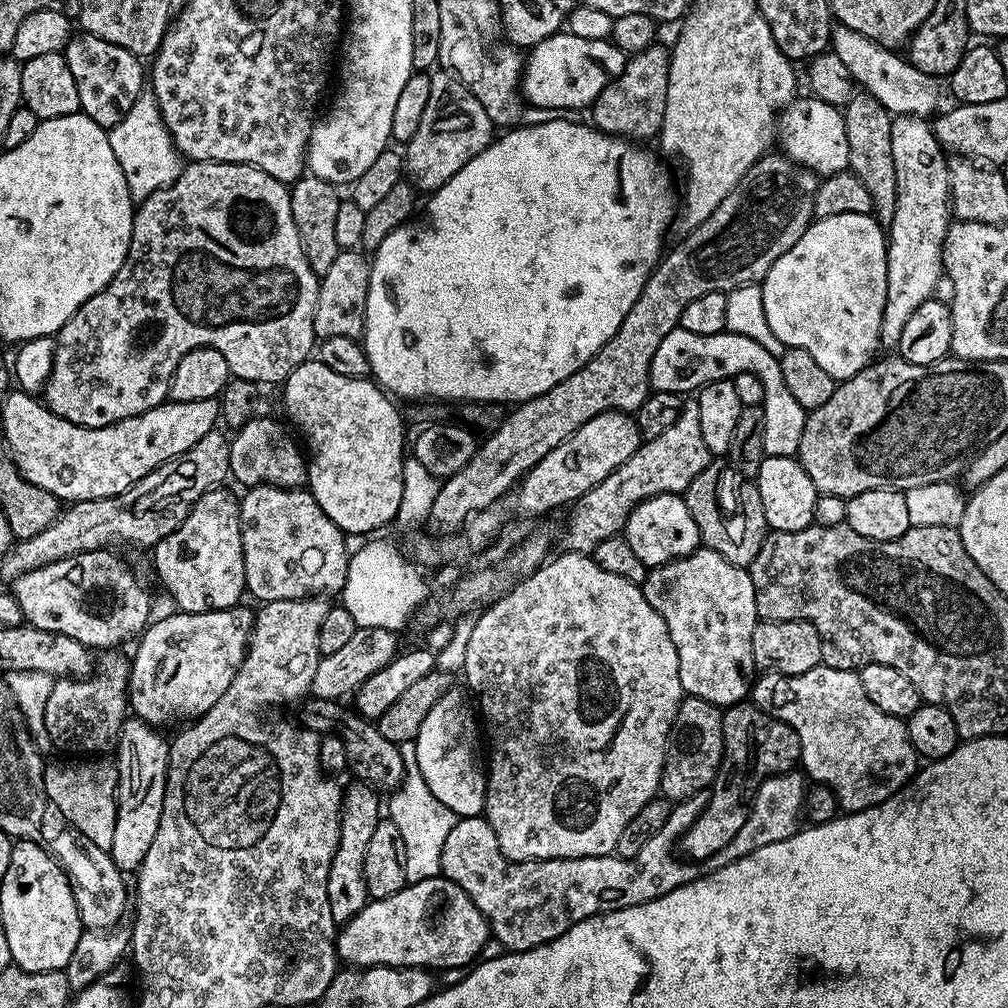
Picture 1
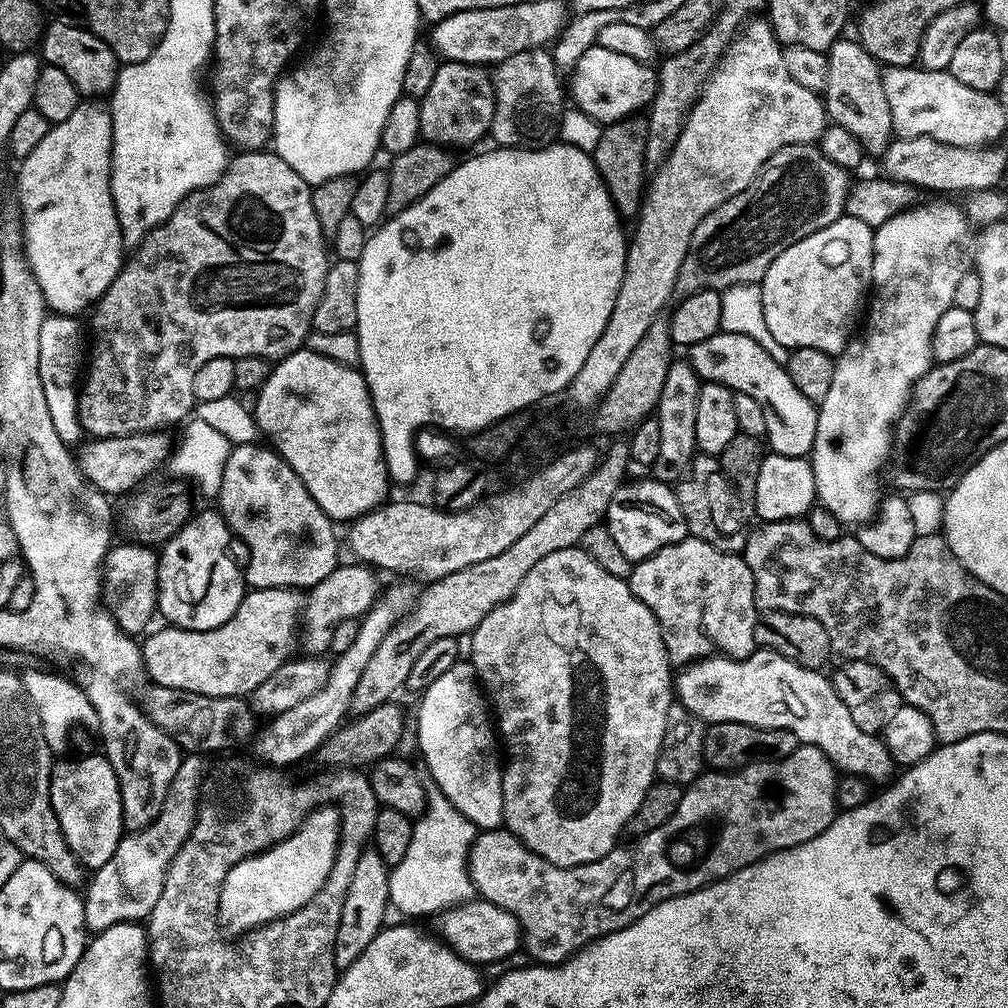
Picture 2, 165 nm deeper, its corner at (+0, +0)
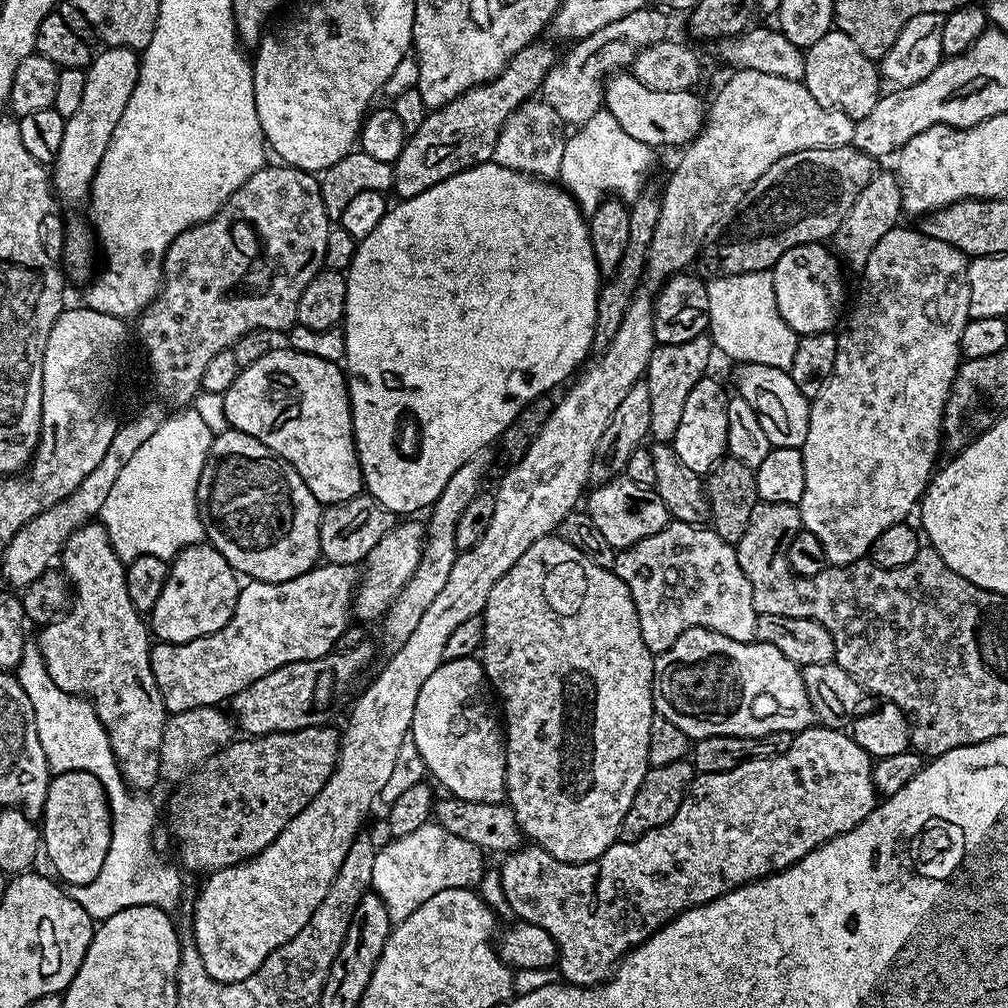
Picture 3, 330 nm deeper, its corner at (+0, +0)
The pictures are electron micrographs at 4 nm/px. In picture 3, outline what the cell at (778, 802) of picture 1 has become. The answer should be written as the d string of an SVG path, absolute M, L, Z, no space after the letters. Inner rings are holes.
M836 726L803 728L793 735L790 750L786 750L781 756L761 756L754 760L744 760L738 766L727 770L701 771L688 787L682 806L678 806L678 814L674 814L670 822L650 830L632 844L623 842L611 844L598 859L591 860L589 864L567 864L554 858L546 850L535 846L521 846L515 852L507 853L503 857L504 865L500 868L500 888L504 891L504 900L512 907L512 912L516 915L513 917L519 918L525 924L542 926L542 930L546 930L546 934L554 938L558 957L558 976L563 983L577 984L580 988L595 988L596 985L607 981L616 965L636 945L646 942L663 924L673 920L686 909L710 902L730 890L741 888L744 884L751 884L753 880L761 880L764 876L781 872L783 868L789 868L790 865L797 864L802 858L806 858L806 854L810 854L827 840L833 840L836 836L846 834L851 828L858 826L858 822L862 822L869 816L878 803L878 793L872 781L873 763L873 757L869 756L866 750L862 750L862 746L858 746L858 742L854 742L847 731Z

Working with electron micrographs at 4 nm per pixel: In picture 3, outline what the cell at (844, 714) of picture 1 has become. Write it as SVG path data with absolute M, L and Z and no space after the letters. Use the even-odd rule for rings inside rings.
M709 628L686 630L678 638L678 642L674 642L674 646L670 646L670 650L661 652L655 657L652 665L652 702L658 715L666 718L666 722L674 722L674 726L678 726L678 730L682 730L682 734L686 734L689 741L692 742L711 736L768 736L771 732L791 732L795 734L802 731L803 728L813 727L814 724L812 703L806 694L806 686L802 682L800 668L794 662L790 662L790 658L786 658L786 654L782 654L782 650L759 642L750 644L734 642L734 638L726 638Z

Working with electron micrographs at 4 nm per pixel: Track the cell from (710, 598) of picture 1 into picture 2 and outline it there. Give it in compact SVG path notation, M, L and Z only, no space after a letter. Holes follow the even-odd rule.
M689 534L684 539L658 550L650 558L635 561L627 582L632 587L633 594L654 614L662 630L666 654L673 665L687 666L693 660L703 660L713 654L730 656L733 660L745 660L757 651L758 609L754 598L754 578L743 555L723 552L710 546L710 542L702 542Z

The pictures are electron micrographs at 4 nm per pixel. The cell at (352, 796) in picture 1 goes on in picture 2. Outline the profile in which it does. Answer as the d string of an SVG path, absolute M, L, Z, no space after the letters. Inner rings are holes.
M369 846L358 858L358 866L354 870L354 878L350 882L350 890L346 890L346 902L342 906L342 922L338 926L334 958L337 969L343 970L374 942L374 938L385 927L384 915L390 912L388 903L388 874L390 865L376 853L375 847Z

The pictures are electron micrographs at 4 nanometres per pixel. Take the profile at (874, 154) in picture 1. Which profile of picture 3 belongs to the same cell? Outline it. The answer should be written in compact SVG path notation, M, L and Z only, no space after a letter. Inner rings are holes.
M835 30L822 34L814 46L804 53L806 70L802 83L810 94L814 94L814 102L818 106L826 106L830 110L842 110L851 120L866 118L874 110L882 95L882 73L877 61L866 58L858 45L847 36Z

